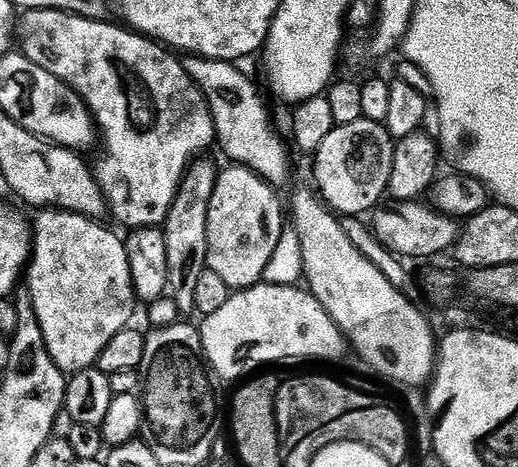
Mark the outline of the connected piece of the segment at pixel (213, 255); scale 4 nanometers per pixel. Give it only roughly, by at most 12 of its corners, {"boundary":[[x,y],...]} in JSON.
{"boundary":[[219,170],[206,266],[231,292],[264,280],[284,224],[279,192]]}

